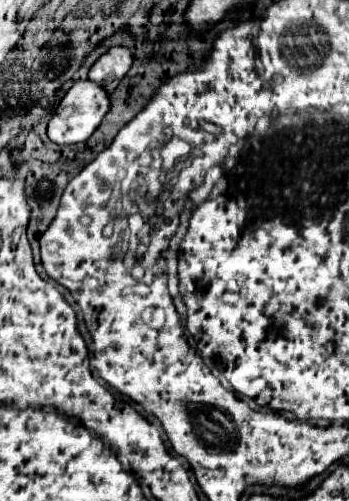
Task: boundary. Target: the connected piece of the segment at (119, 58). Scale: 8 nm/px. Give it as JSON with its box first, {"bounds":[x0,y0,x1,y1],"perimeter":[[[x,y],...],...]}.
{"bounds":[89,48,133,92],"perimeter":[[[109,48],[89,70],[89,78],[101,84],[107,92],[113,92],[119,80],[129,72],[133,64],[133,52],[129,48]]]}

